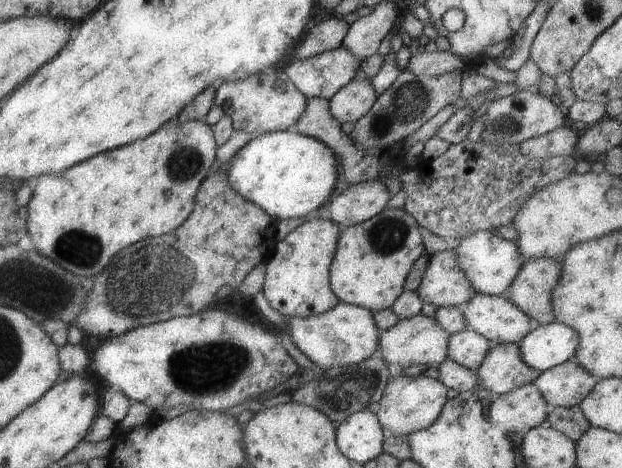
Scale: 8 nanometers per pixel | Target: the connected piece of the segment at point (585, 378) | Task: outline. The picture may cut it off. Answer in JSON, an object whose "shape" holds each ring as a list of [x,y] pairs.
{"shape":[[[573,357],[541,372],[533,383],[547,404],[575,407],[579,406],[599,380]]]}

